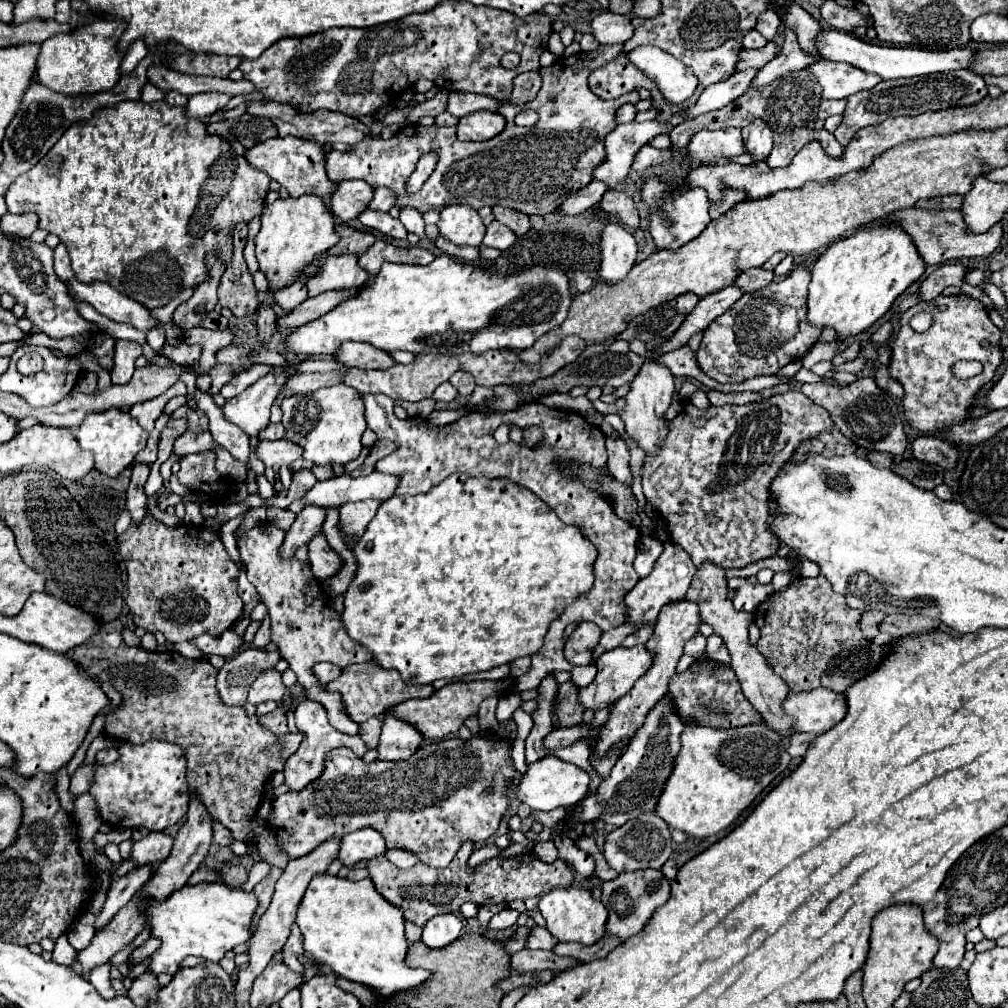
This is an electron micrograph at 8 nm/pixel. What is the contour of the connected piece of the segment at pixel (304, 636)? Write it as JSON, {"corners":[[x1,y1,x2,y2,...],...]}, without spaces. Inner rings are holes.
{"corners":[[252,528,238,540,238,550,242,560,248,566,248,580,258,590,262,602,266,604,270,618,272,618,272,642,278,644,282,658,294,670,298,684,306,690,306,696,320,702,328,712,328,722,344,732,344,734,358,734,358,724,348,718,344,712,344,702,340,694,332,694,316,680,312,666,318,662,332,662,340,668,346,668,354,662,368,662,372,654,362,646,356,644,348,632,344,632,344,624,340,616,328,606,328,596,322,592,322,584,312,576,310,562,302,562,298,558,284,560,278,554,280,542,284,542,284,530,280,528]]}

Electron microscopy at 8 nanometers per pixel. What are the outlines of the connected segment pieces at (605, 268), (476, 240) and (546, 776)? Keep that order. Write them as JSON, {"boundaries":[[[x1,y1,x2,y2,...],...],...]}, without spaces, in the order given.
{"boundaries":[[[610,222,602,232,602,266,600,278,606,284,616,284,628,276,636,260,636,240,618,222]],[[446,206,440,212,438,228,440,236,460,246,480,246,486,232,486,226,482,224,478,212,468,206]],[[548,754,546,758,528,766,528,774,516,786,516,798,522,804,528,804,532,810,544,810,546,812,546,810,554,810,558,806,572,808,574,804,578,804,580,800,584,800,588,796,590,780,592,780,592,776,586,770]]]}

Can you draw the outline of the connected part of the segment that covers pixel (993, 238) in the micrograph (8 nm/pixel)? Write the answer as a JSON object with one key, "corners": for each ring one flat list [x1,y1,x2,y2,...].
{"corners":[[910,208,910,210,900,210,896,214,890,214,888,220,894,220,904,226,904,230,914,238,916,248,926,264,944,264,950,260,960,260,960,258,988,258,992,252,1000,250,1002,242,1002,224,992,226,984,234,972,234,968,226,964,224,964,216,960,210,920,210,920,208]]}

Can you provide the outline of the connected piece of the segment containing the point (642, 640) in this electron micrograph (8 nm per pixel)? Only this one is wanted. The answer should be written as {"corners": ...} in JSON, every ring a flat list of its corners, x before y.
{"corners":[[646,626,646,628,640,628,640,630,638,630,638,632,634,632,632,636,628,636,628,638,626,638,626,640,624,640,620,646,624,646,624,648,630,648,630,646,646,644,646,642,650,640,650,636,652,636,652,630,654,630,652,626,650,626,650,628,648,628,648,626]]}

